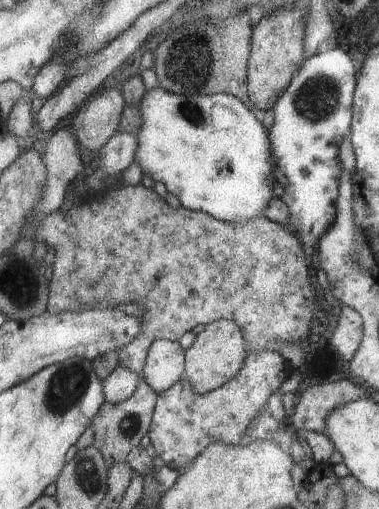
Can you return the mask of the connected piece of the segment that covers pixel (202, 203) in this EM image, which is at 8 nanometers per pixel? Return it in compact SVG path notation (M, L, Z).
M159 87L148 90L139 106L143 124L137 134L135 159L141 170L145 170L155 182L161 182L169 194L175 194L183 207L207 212L225 222L237 218L265 218L265 202L268 209L273 200L273 182L277 184L277 178L273 180L273 168L275 174L280 170L275 144L269 140L265 125L241 101L225 93L187 96L171 94Z

